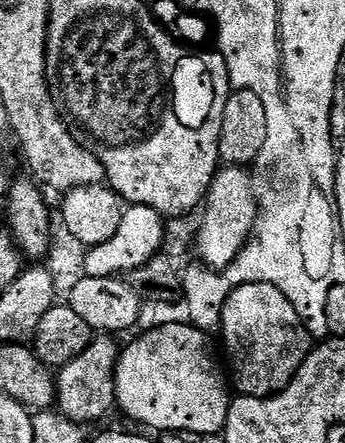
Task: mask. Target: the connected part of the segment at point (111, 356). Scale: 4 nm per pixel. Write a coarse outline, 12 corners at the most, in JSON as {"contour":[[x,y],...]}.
{"contour":[[96,336],[57,373],[57,409],[99,421],[115,400],[120,346]]}

